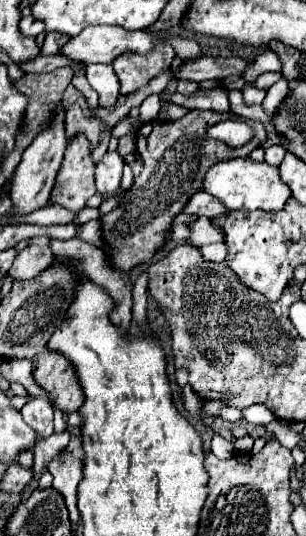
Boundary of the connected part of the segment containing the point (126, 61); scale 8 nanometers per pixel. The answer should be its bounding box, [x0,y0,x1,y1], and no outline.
[113,42,175,94]

